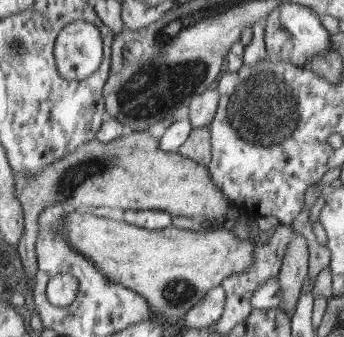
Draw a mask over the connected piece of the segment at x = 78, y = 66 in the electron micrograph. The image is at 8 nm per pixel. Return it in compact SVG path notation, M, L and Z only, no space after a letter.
M76 19L62 29L55 43L55 59L60 75L83 80L92 75L103 58L103 41L98 27Z

